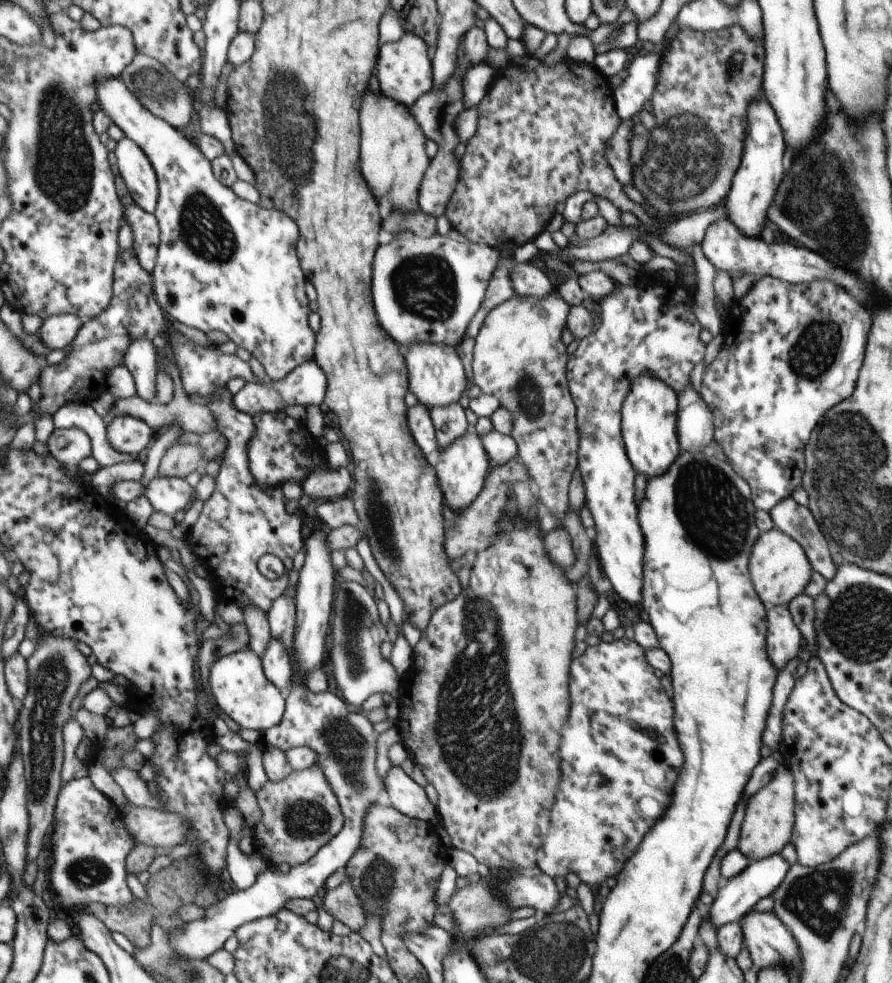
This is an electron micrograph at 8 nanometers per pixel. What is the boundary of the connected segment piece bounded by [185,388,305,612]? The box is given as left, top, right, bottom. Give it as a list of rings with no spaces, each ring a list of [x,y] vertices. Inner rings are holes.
[[[226,388],[215,390],[214,398],[207,405],[227,447],[215,476],[214,492],[204,501],[198,520],[185,541],[197,561],[205,563],[206,570],[210,568],[214,590],[222,602],[234,602],[242,610],[246,606],[256,606],[270,612],[272,602],[282,597],[289,586],[294,556],[304,550],[301,530],[305,520],[300,512],[289,514],[286,511],[281,486],[262,487],[252,475],[249,451],[251,438],[256,438],[255,419],[236,410],[232,398]],[[264,554],[274,554],[283,562],[285,571],[281,577],[270,580],[258,570],[258,561]]]

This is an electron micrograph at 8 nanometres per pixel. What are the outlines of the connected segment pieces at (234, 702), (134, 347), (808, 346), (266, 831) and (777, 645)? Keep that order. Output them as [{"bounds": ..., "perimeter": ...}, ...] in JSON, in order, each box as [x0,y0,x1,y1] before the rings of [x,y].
[{"bounds":[209,648,286,731],"perimeter":[[[243,648],[216,659],[209,670],[209,684],[216,704],[241,728],[261,731],[280,724],[286,708],[285,694],[272,684],[263,670],[263,660],[252,649]]]},{"bounds":[124,338,159,403],"perimeter":[[[150,338],[132,340],[124,354],[124,365],[134,378],[137,396],[150,403],[156,401],[157,364],[156,349],[159,341]]]},{"bounds":[699,275,870,512],"perimeter":[[[766,275],[758,277],[758,280],[752,284],[750,292],[735,303],[735,307],[731,315],[722,321],[722,332],[725,336],[724,346],[715,360],[706,366],[703,373],[702,385],[699,394],[702,400],[708,404],[708,408],[712,410],[714,422],[714,440],[720,444],[723,457],[736,470],[736,474],[740,474],[752,490],[752,502],[756,509],[762,509],[770,512],[781,499],[790,497],[794,490],[798,489],[802,482],[802,477],[806,469],[805,446],[810,440],[812,430],[816,428],[816,424],[820,422],[820,418],[824,416],[838,402],[846,400],[852,396],[856,380],[858,380],[858,372],[864,360],[864,348],[866,348],[866,338],[868,338],[868,330],[870,330],[870,314],[868,310],[856,302],[842,286],[836,286],[834,282],[808,282],[808,284],[788,284],[788,292],[780,292],[780,280],[778,278]]]},{"bounds":[252,763,345,868],"perimeter":[[[317,763],[304,770],[293,770],[292,774],[288,774],[288,778],[284,778],[280,782],[268,781],[262,790],[255,792],[261,818],[260,825],[254,826],[252,829],[254,847],[255,852],[262,856],[270,867],[289,868],[306,864],[342,830],[345,818],[340,803],[332,792],[332,787],[328,784],[324,771],[320,770],[320,765],[322,764]]]},{"bounds":[766,606,803,674],"perimeter":[[[787,606],[767,607],[766,616],[768,656],[780,674],[786,664],[798,656],[803,636]]]}]

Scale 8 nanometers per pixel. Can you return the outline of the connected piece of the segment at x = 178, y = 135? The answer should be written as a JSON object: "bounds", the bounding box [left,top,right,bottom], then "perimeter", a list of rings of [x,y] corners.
{"bounds":[96,78,316,381],"perimeter":[[[106,78],[106,80],[100,82],[98,86],[98,95],[99,97],[96,98],[96,100],[100,109],[106,112],[106,116],[111,118],[112,122],[122,129],[126,137],[133,139],[143,148],[158,175],[159,202],[158,208],[153,214],[159,220],[162,242],[159,246],[158,264],[151,274],[154,288],[153,295],[156,297],[158,304],[162,307],[162,310],[168,316],[168,319],[172,322],[178,320],[178,322],[190,328],[195,328],[205,333],[212,330],[224,332],[234,344],[248,350],[251,356],[254,356],[254,358],[264,366],[268,381],[282,380],[282,378],[286,378],[288,374],[292,374],[292,370],[296,370],[296,366],[300,366],[300,364],[304,364],[304,362],[314,361],[316,338],[314,338],[314,332],[308,328],[308,314],[310,314],[310,310],[308,310],[308,298],[306,298],[306,294],[304,294],[304,284],[306,284],[304,280],[306,280],[306,276],[301,268],[298,252],[296,252],[296,244],[298,244],[298,236],[300,236],[296,222],[284,211],[268,209],[260,206],[258,203],[244,200],[240,198],[239,195],[236,195],[231,187],[224,186],[224,184],[216,178],[212,162],[200,152],[200,148],[198,148],[197,144],[188,139],[180,129],[152,114],[152,112],[144,106],[139,96],[123,82],[122,78]]]}

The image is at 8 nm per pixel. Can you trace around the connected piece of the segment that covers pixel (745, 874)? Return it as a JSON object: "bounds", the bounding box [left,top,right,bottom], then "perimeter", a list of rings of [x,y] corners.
{"bounds":[708,854,790,930],"perimeter":[[[774,854],[774,856],[751,862],[738,876],[729,878],[726,886],[717,892],[711,904],[708,916],[710,924],[714,924],[714,928],[718,930],[724,924],[739,922],[753,910],[752,908],[758,904],[758,900],[776,892],[788,874],[789,866],[790,864],[780,854]]]}

